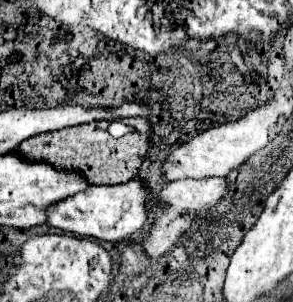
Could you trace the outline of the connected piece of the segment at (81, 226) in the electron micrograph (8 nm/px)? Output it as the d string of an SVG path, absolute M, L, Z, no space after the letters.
M132 179L120 185L92 185L82 193L76 193L48 209L48 225L62 229L64 233L74 233L80 237L96 237L104 241L124 241L134 233L144 229L148 219L148 189L142 181Z

